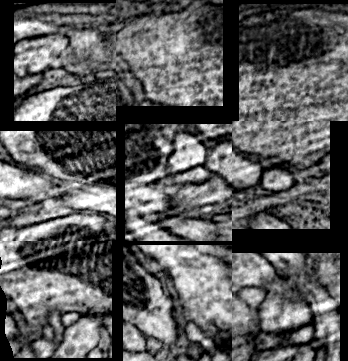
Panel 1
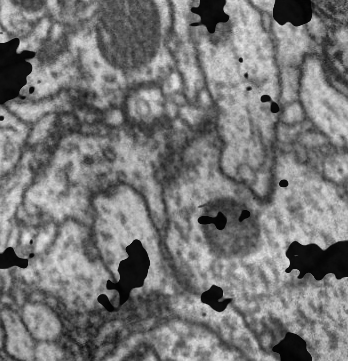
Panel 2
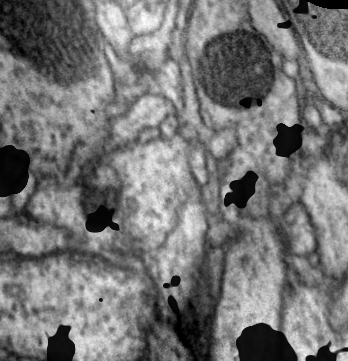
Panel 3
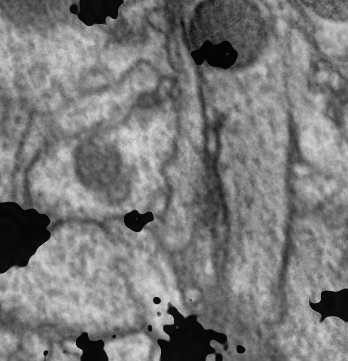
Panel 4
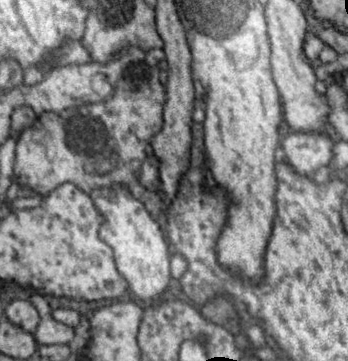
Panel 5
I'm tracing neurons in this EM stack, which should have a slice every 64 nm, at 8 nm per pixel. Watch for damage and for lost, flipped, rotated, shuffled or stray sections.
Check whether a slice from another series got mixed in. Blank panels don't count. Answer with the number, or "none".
1

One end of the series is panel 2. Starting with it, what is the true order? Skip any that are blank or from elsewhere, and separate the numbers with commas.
2, 5, 4, 3

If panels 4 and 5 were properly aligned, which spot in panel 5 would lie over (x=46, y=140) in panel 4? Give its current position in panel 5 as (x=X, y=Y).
(x=35, y=111)

